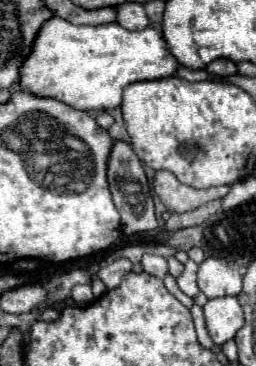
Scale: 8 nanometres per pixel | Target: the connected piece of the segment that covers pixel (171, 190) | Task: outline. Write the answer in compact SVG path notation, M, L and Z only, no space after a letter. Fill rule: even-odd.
M158 170L154 174L152 182L154 182L156 196L172 212L194 210L194 208L198 208L198 206L202 206L210 200L222 198L230 190L230 186L198 190L198 188L192 188L192 186L186 186L186 184L178 182L178 178L172 172L166 172L166 170Z

